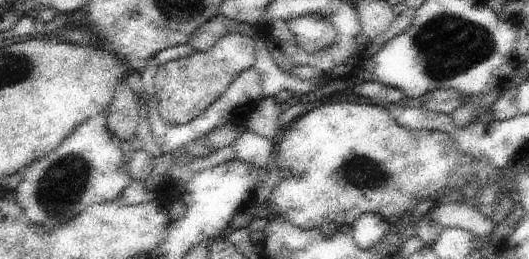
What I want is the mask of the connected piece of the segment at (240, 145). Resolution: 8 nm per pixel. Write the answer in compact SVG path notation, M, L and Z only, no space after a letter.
M245 129L232 144L237 152L237 160L258 167L265 167L272 159L273 142L254 130Z

